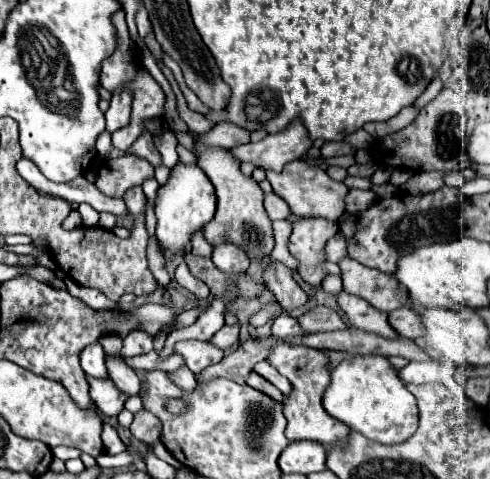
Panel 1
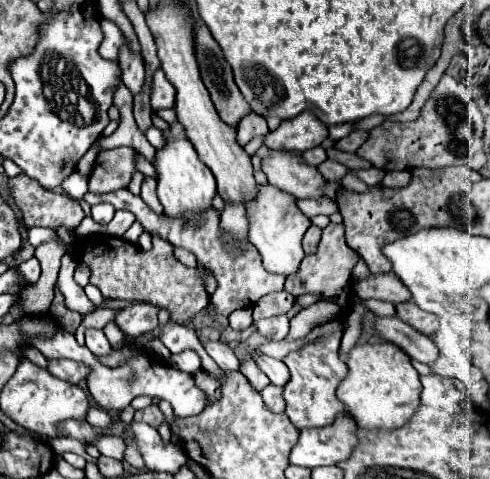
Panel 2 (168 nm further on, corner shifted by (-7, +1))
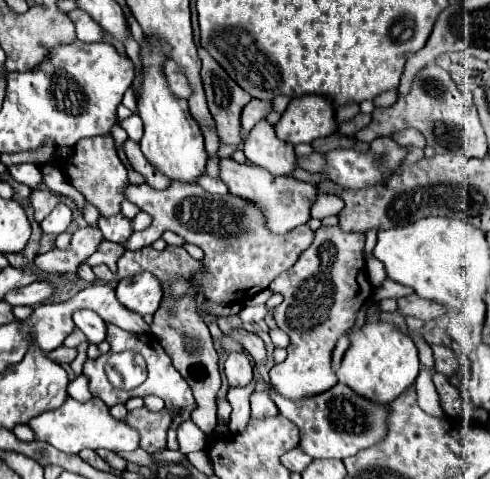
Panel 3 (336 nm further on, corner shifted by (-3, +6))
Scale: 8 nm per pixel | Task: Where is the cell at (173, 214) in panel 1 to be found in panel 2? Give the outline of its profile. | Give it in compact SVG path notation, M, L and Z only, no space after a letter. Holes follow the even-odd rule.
M172 124L166 136L166 148L156 152L154 168L158 172L158 198L164 206L164 214L168 218L182 218L188 212L200 214L212 208L212 200L216 196L216 180L206 164L200 162L194 146L188 142L184 128L180 124Z

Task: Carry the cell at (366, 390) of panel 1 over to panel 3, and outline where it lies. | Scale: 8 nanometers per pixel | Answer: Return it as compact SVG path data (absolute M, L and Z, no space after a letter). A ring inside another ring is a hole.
M366 321L360 329L350 331L350 347L344 353L336 375L340 383L350 385L350 389L362 393L370 401L392 403L408 387L414 385L418 369L418 349L406 333L402 333L394 323Z

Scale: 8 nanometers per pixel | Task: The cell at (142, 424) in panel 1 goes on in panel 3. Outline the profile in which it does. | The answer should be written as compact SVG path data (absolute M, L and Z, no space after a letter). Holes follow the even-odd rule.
M146 407L130 411L124 421L132 425L140 433L140 447L148 453L166 449L166 431L174 419L170 409L162 409L158 413L150 413Z

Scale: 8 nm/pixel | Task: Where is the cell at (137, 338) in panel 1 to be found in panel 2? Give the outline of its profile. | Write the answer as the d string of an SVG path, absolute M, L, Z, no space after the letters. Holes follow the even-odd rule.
M134 304L118 312L116 324L126 338L138 340L142 334L158 328L158 308L152 304Z

